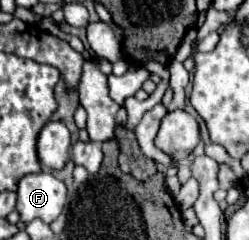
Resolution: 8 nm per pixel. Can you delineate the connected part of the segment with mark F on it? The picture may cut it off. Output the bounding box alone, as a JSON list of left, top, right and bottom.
[16,171,66,223]

